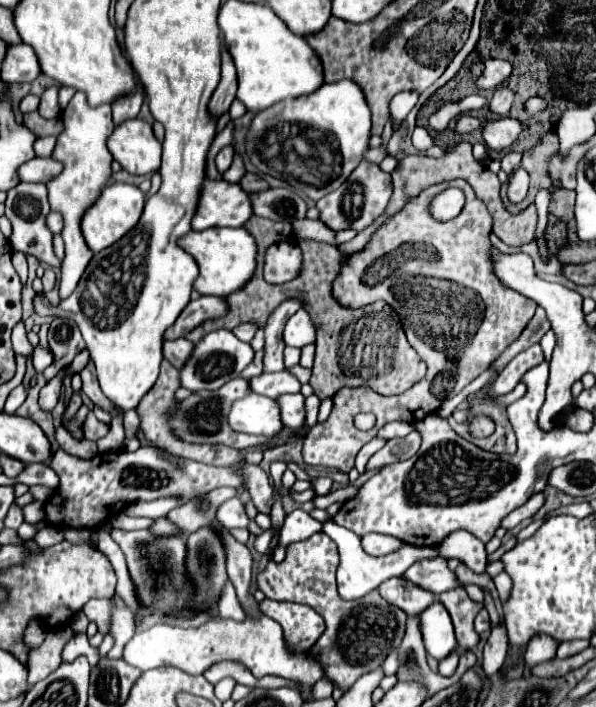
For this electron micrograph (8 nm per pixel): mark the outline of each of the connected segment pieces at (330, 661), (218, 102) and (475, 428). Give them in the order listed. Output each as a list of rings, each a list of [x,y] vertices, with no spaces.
[[[314,533],[312,537],[290,543],[286,547],[286,559],[282,563],[272,561],[272,553],[264,571],[258,573],[258,589],[276,601],[296,601],[308,605],[322,615],[326,629],[318,641],[308,649],[308,655],[324,667],[324,677],[330,679],[342,691],[348,691],[356,679],[364,673],[378,669],[388,653],[400,645],[406,629],[408,615],[384,601],[378,589],[370,591],[358,601],[344,601],[336,591],[336,567],[340,565],[340,555],[336,543],[326,533]]]
[[[222,45],[222,79],[212,95],[210,111],[220,117],[224,111],[228,111],[234,97],[236,97],[236,67],[226,45]]]
[[[476,417],[472,423],[470,423],[470,429],[472,429],[472,435],[476,437],[486,437],[492,433],[492,421],[486,419],[486,417]]]

